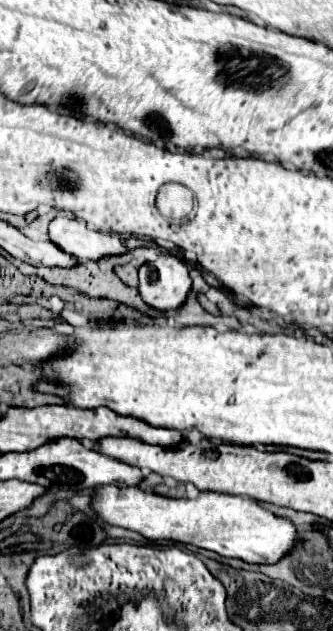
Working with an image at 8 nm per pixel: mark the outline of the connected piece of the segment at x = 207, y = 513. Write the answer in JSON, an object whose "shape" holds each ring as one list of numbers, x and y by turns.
{"shape":[[98,487,94,493,92,501,94,511,110,525,118,525,124,529,132,529,140,535,144,535,148,541,176,541,176,543,186,543,194,545,200,549,214,551,222,557,230,559,240,559,244,563,258,563,258,565,272,565,278,563,280,557,290,555,298,543,302,541,298,537,298,531,290,519,278,517,260,503,248,499,248,497,236,497,236,495,224,495,224,493,212,493,212,491,202,491,196,499,168,499,162,495,146,493,140,491,138,487]]}

